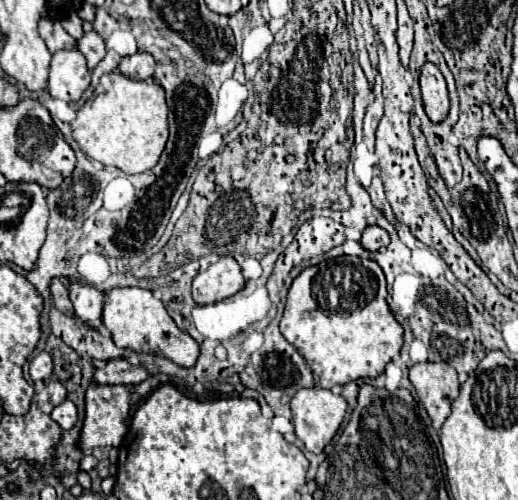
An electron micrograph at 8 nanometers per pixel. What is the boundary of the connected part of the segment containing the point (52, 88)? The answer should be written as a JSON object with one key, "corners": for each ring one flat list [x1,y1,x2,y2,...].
{"corners":[[60,50,52,56,48,94,68,104,78,102,90,86,90,70,78,50]]}

